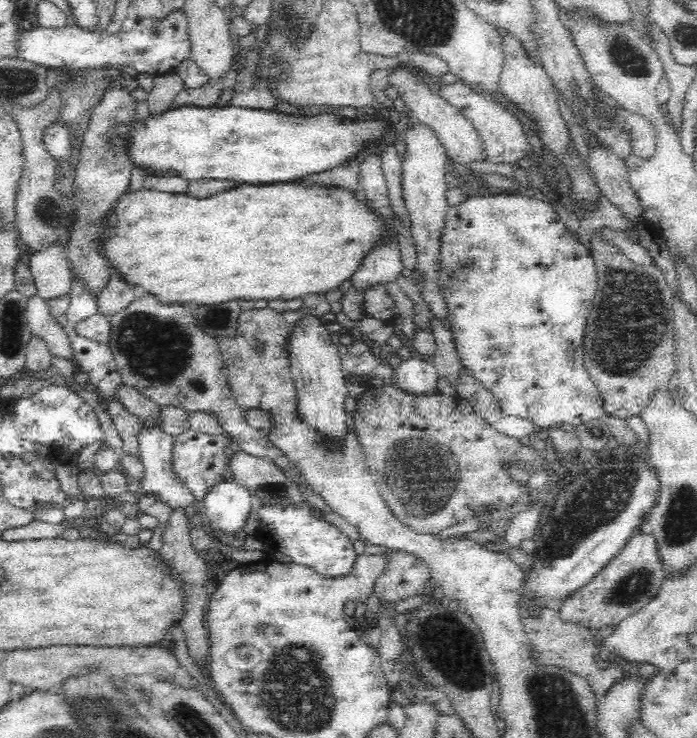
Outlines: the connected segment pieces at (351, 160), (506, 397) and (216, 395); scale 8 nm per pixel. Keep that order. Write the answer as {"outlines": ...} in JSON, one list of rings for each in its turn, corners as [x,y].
{"outlines":[[[[352,152],[346,160],[342,160],[334,168],[300,176],[296,182],[304,187],[322,187],[332,191],[348,191],[356,199],[355,194],[358,194],[358,184],[361,184],[361,178],[358,178],[360,163],[355,157],[357,153]]],[[[514,192],[509,195],[506,194],[478,194],[473,197],[469,197],[467,200],[462,200],[462,203],[454,206],[449,206],[448,212],[446,213],[444,224],[442,228],[440,228],[440,232],[438,232],[438,260],[435,262],[438,263],[440,268],[452,268],[452,266],[456,266],[458,262],[462,262],[464,258],[467,258],[473,267],[469,270],[467,274],[467,279],[465,281],[460,281],[459,283],[454,283],[453,285],[448,283],[446,279],[440,276],[436,276],[436,287],[438,287],[438,294],[442,295],[442,303],[444,303],[444,307],[446,307],[447,316],[444,318],[446,324],[448,325],[449,330],[451,331],[451,338],[453,340],[453,344],[455,347],[456,355],[459,359],[459,364],[461,365],[461,369],[466,371],[467,374],[470,374],[472,380],[475,380],[478,384],[480,384],[483,388],[486,388],[486,391],[500,404],[501,411],[505,415],[512,415],[515,417],[520,417],[528,421],[532,421],[538,430],[543,430],[548,427],[554,426],[563,426],[566,425],[571,428],[575,428],[578,425],[598,420],[604,424],[604,426],[608,427],[611,431],[611,434],[614,438],[617,439],[617,442],[626,445],[626,446],[634,446],[639,440],[637,435],[628,428],[627,419],[618,419],[612,416],[609,412],[606,412],[606,407],[604,403],[604,397],[602,397],[602,393],[598,389],[598,386],[594,381],[592,381],[591,376],[589,375],[588,369],[586,369],[585,362],[585,353],[584,353],[584,340],[586,340],[586,322],[588,322],[588,316],[590,316],[590,312],[593,309],[593,302],[595,299],[595,294],[597,291],[597,282],[598,282],[598,271],[595,265],[595,258],[593,257],[593,253],[590,253],[590,249],[588,246],[580,240],[580,236],[576,232],[570,232],[568,228],[562,223],[558,217],[558,214],[555,211],[555,205],[553,200],[545,201],[542,196],[536,194],[536,192]]],[[[145,294],[129,304],[122,312],[112,316],[109,322],[110,335],[107,346],[113,353],[113,360],[121,374],[123,385],[138,390],[140,394],[154,400],[160,406],[178,405],[187,412],[212,413],[217,418],[222,430],[227,432],[233,438],[233,442],[240,446],[246,454],[271,460],[282,470],[292,469],[278,454],[278,451],[268,444],[266,435],[254,430],[246,423],[240,406],[230,389],[218,340],[215,336],[210,336],[208,332],[204,332],[201,326],[198,326],[192,311],[184,305],[164,306],[156,302],[152,295]]]]}

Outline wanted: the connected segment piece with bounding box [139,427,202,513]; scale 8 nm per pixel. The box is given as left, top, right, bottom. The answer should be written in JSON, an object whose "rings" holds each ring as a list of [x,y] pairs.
{"rings":[[[148,427],[148,431],[140,438],[139,451],[143,467],[143,479],[141,490],[144,494],[151,493],[160,498],[168,508],[181,508],[189,512],[201,509],[202,499],[197,498],[193,490],[190,490],[182,481],[174,469],[173,438],[163,429]]]}

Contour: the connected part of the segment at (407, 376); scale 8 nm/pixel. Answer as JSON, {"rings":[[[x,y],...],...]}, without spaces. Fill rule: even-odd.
{"rings":[[[414,355],[397,368],[396,385],[410,393],[424,394],[437,388],[438,374],[430,360]]]}

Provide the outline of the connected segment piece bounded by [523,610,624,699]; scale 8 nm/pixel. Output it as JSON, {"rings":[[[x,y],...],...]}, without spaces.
{"rings":[[[546,610],[542,612],[542,620],[530,620],[523,623],[526,636],[530,644],[534,645],[537,652],[545,657],[550,664],[556,664],[562,668],[572,669],[574,674],[583,676],[589,681],[589,685],[595,692],[598,699],[608,694],[611,688],[624,679],[622,670],[615,668],[605,669],[599,660],[598,638],[584,629],[574,624],[564,624],[559,618],[559,612]]]}

